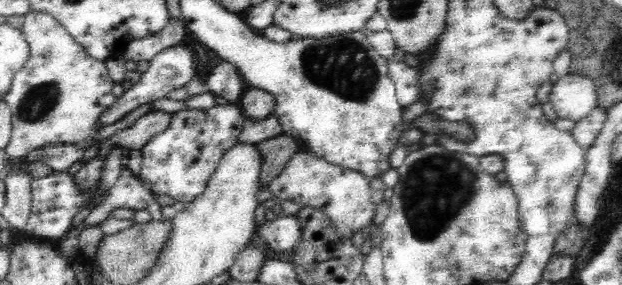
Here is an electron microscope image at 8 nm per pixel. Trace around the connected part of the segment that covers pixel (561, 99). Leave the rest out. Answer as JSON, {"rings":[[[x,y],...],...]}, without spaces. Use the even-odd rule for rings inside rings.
{"rings":[[[569,74],[553,85],[549,102],[557,118],[579,122],[598,107],[596,84],[586,76]]]}

